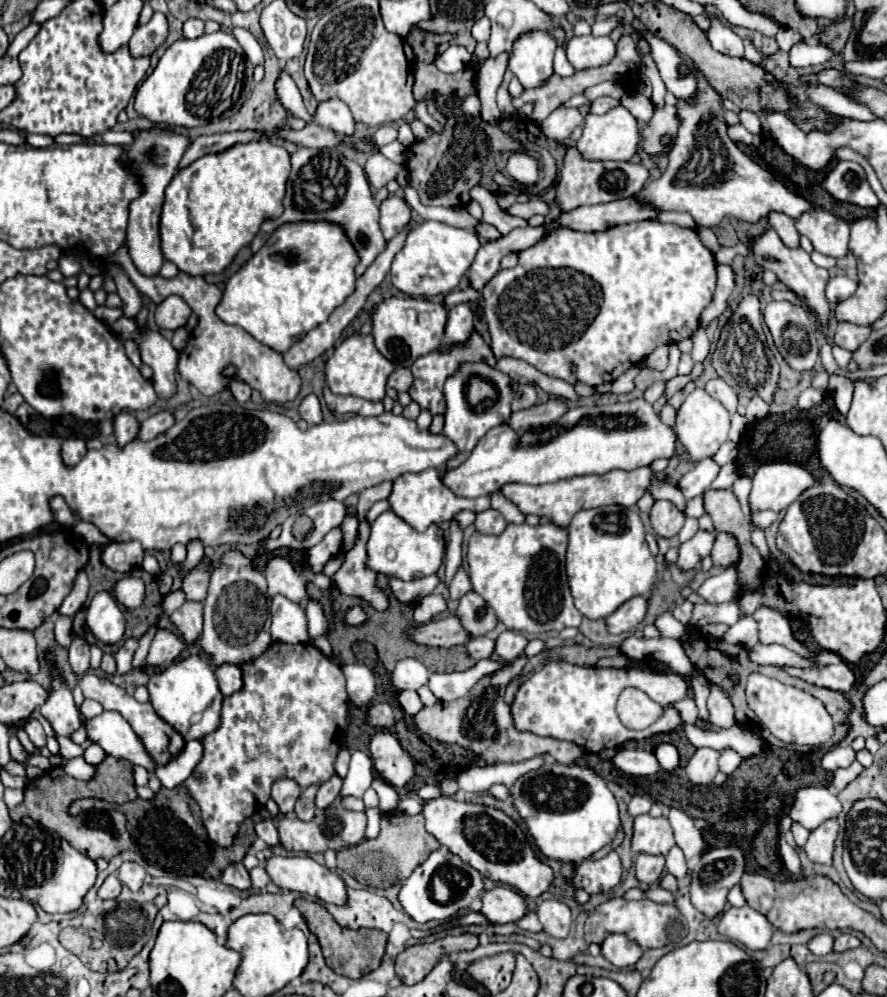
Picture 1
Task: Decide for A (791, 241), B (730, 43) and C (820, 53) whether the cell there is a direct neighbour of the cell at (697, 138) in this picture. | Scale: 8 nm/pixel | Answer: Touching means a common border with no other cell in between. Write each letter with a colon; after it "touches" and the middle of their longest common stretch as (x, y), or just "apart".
A: touches (783, 213)
B: apart
C: apart

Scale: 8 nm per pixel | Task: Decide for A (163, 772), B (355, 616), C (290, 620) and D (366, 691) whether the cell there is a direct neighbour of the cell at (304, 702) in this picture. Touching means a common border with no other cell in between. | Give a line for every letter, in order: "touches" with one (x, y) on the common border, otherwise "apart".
A: touches (197, 762)
B: apart
C: touches (289, 643)
D: touches (346, 687)

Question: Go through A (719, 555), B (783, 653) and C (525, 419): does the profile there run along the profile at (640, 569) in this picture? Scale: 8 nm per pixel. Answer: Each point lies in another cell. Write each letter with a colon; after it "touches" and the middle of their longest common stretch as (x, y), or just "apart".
A: apart
B: apart
C: apart

